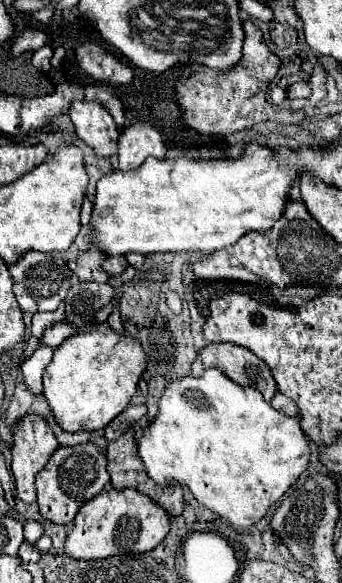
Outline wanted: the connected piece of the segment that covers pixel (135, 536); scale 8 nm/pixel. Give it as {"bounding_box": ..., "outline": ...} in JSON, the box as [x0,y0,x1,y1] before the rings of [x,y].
{"bounding_box":[65,489,169,561],"outline":[[[111,489],[85,503],[73,521],[65,541],[65,555],[79,561],[101,561],[121,553],[153,551],[169,533],[169,515],[147,495],[137,489]]]}

